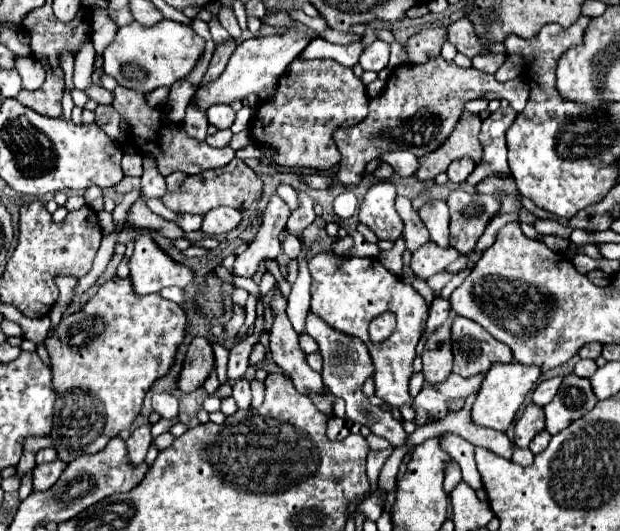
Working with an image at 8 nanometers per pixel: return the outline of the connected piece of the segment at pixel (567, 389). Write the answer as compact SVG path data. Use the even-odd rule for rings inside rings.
M569 374L569 376L565 376L565 382L561 384L557 396L547 406L543 406L545 418L547 418L545 428L551 434L559 434L571 422L579 420L589 410L593 410L597 402L599 400L597 400L589 380Z

